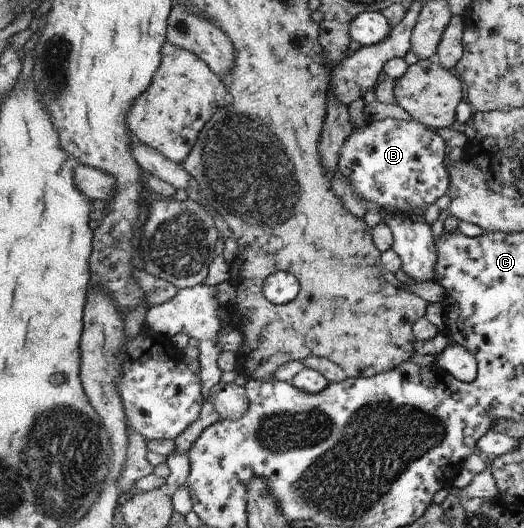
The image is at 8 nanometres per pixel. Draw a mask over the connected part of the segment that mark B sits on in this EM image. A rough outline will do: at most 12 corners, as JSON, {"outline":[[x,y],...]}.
{"outline":[[416,120],[366,122],[337,169],[383,214],[447,193],[446,143]]}

